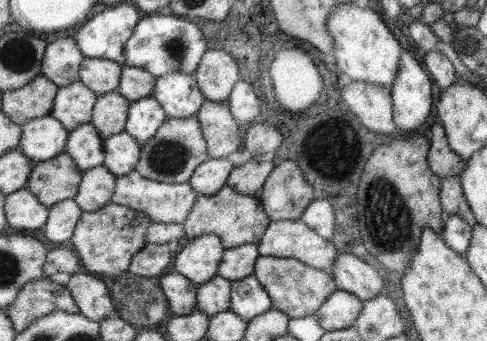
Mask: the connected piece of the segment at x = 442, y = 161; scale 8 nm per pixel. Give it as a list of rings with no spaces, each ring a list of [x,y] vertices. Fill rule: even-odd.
[[[434,120],[428,130],[430,130],[430,139],[426,158],[429,169],[440,180],[447,179],[449,176],[459,176],[459,172],[464,168],[465,160],[448,148],[441,124]]]

